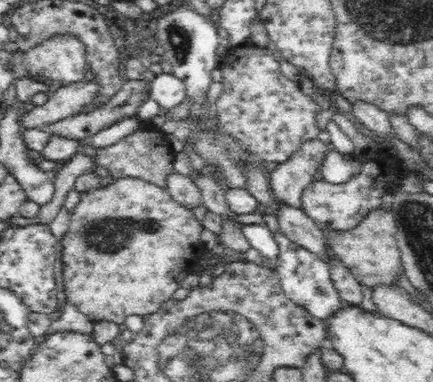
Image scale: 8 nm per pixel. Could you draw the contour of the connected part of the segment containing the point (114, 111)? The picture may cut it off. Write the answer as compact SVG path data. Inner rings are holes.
M132 76L125 81L122 88L106 102L106 104L92 110L90 113L80 113L79 115L69 116L58 122L44 126L49 134L59 134L68 139L81 140L86 136L94 136L97 132L124 120L125 118L138 118L138 110L150 98L151 83L142 78Z

